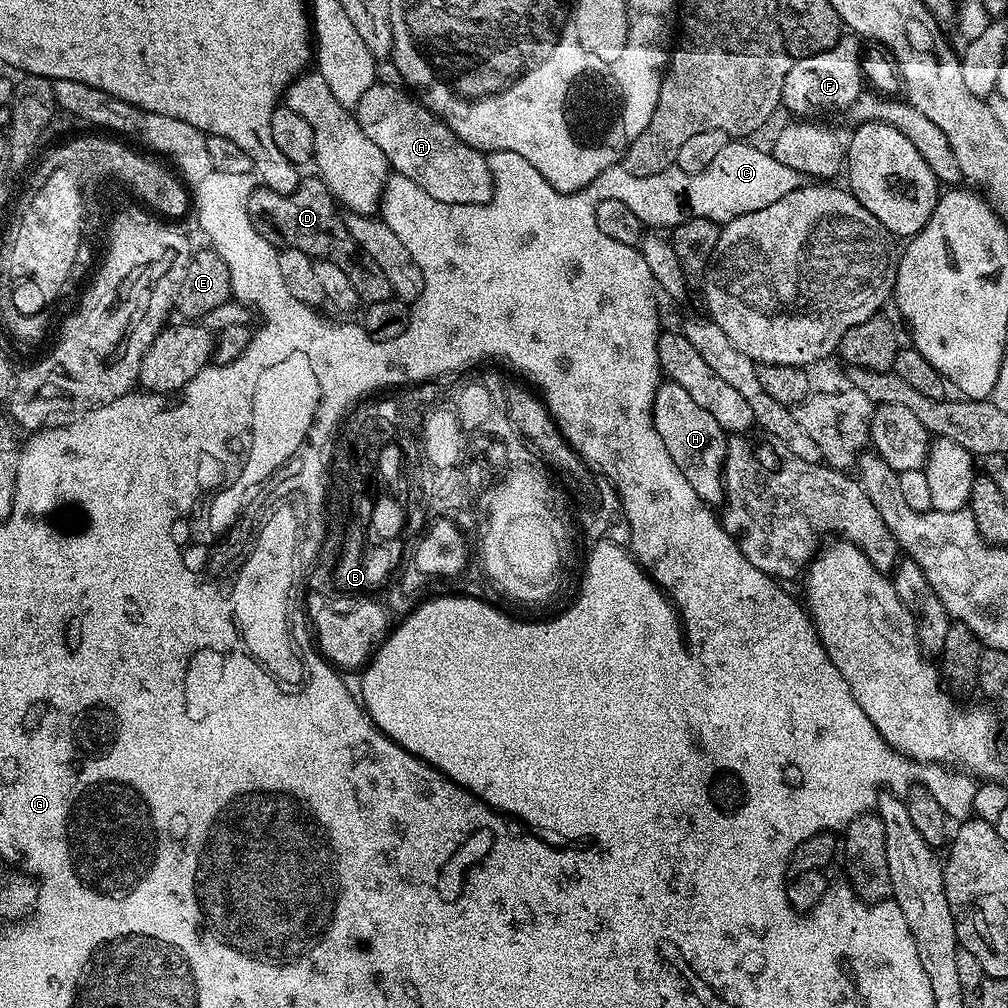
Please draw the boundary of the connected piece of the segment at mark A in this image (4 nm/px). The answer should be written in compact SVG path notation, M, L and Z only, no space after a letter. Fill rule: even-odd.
M383 82L372 84L354 109L360 131L386 154L391 171L422 186L422 190L438 203L484 204L492 201L493 178L487 155L461 142L419 99L400 88Z

